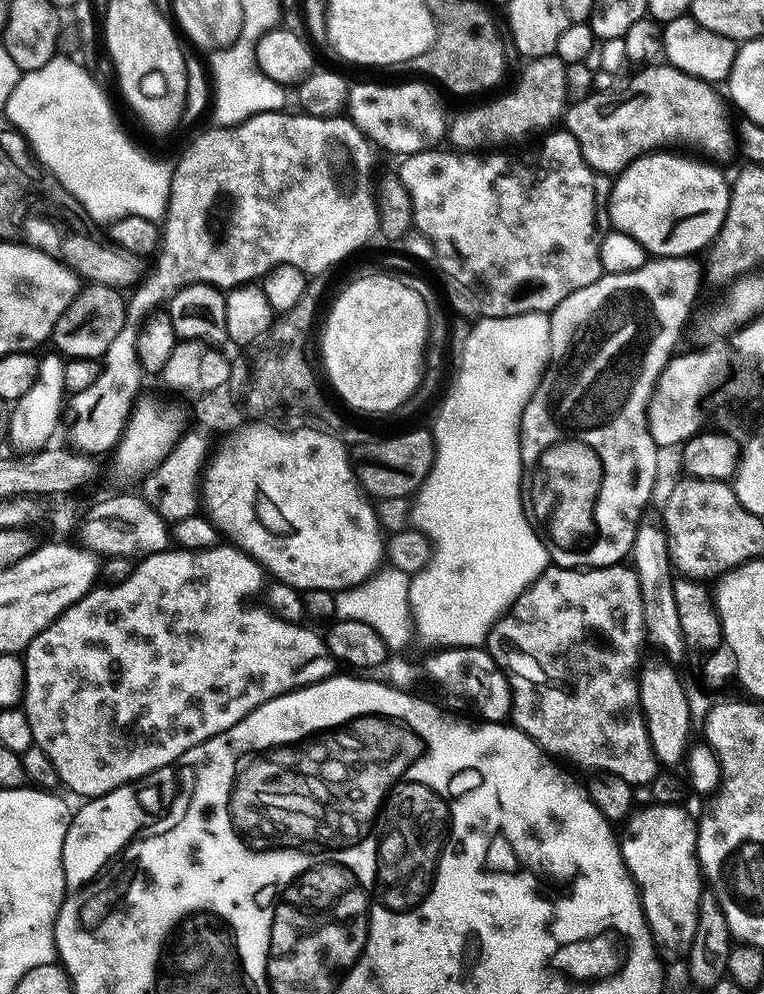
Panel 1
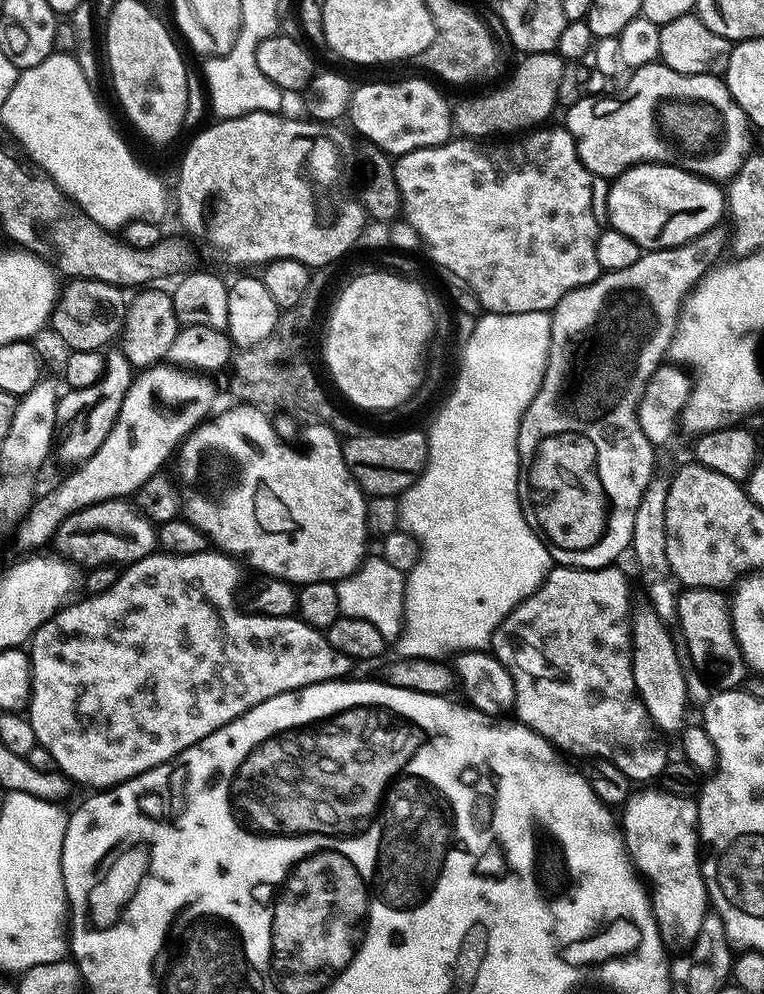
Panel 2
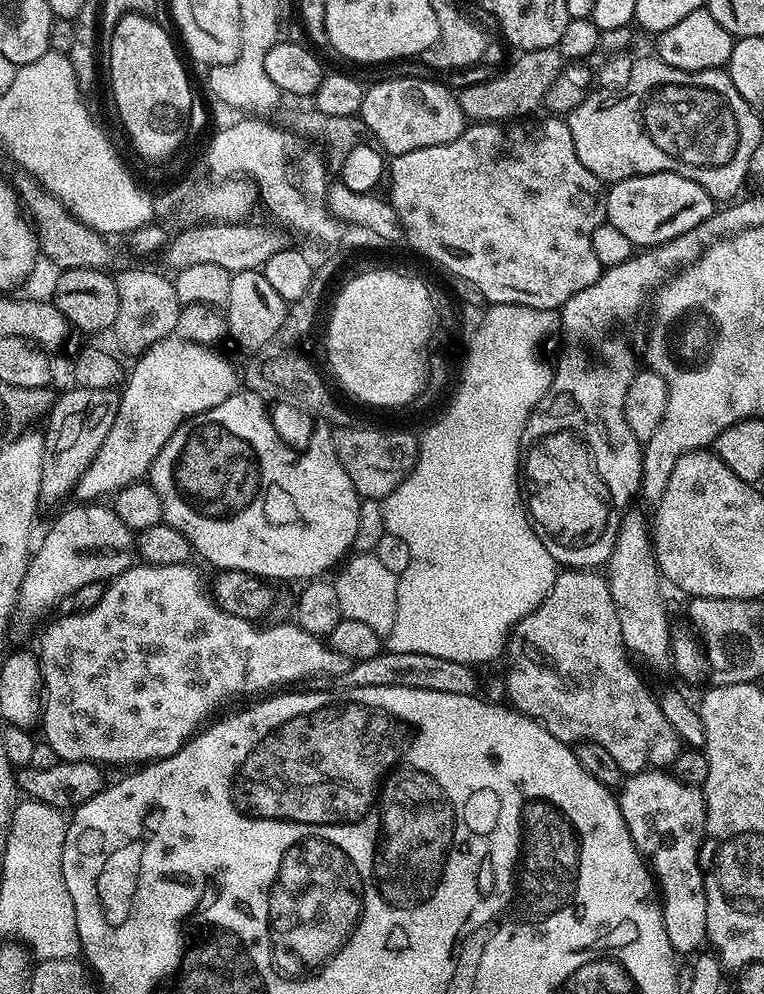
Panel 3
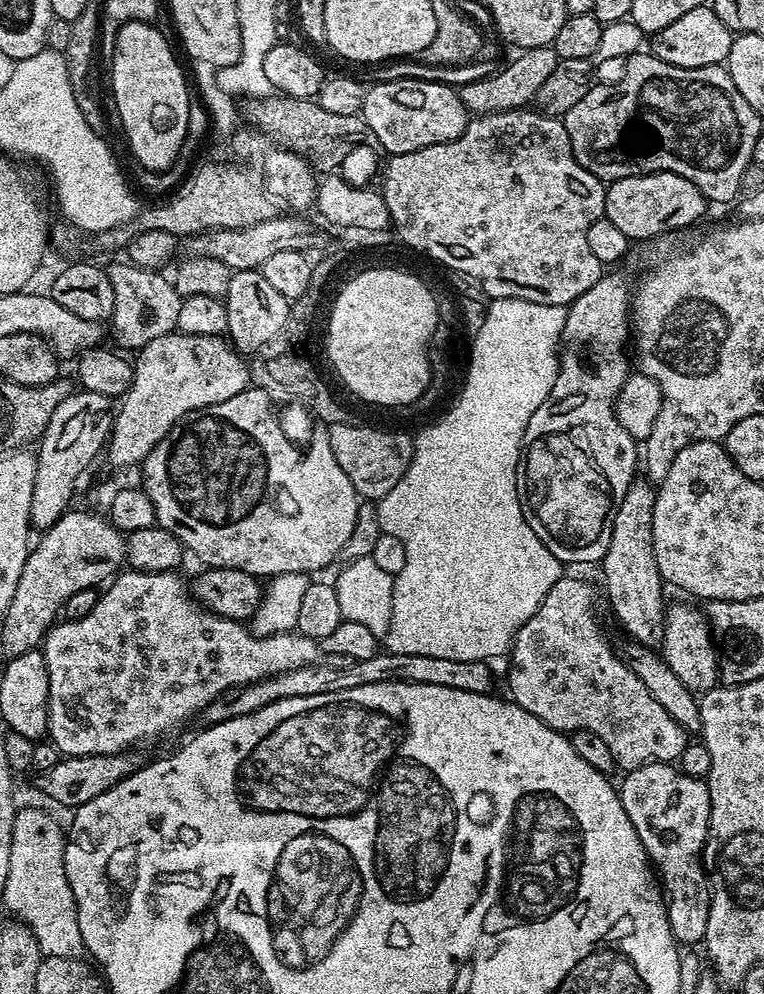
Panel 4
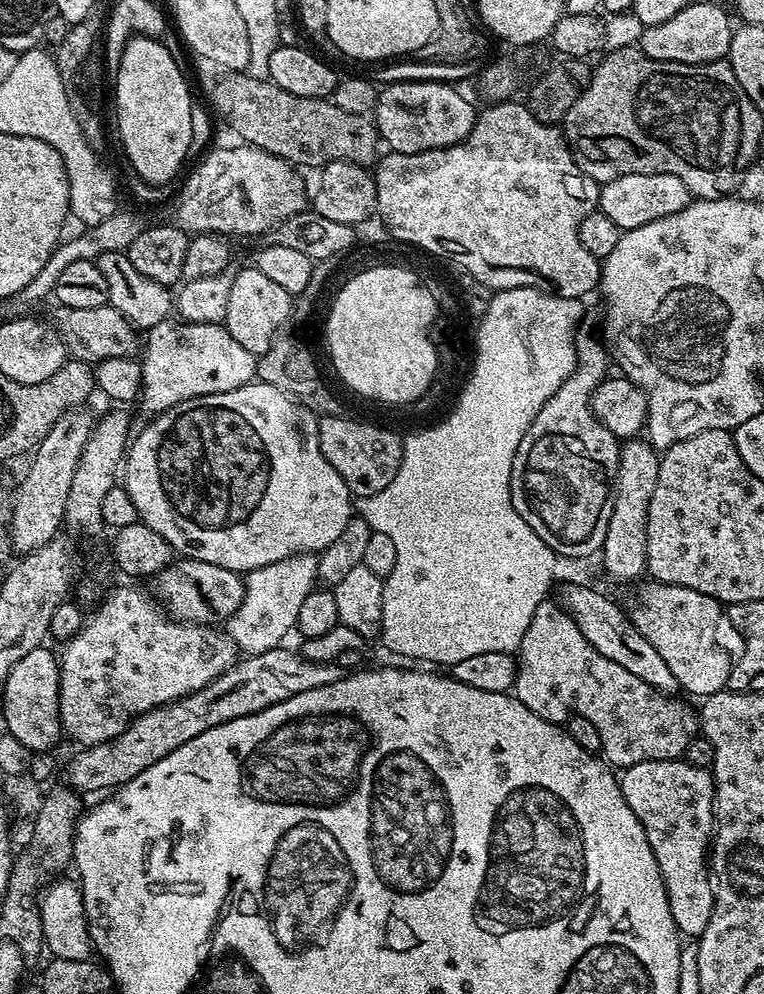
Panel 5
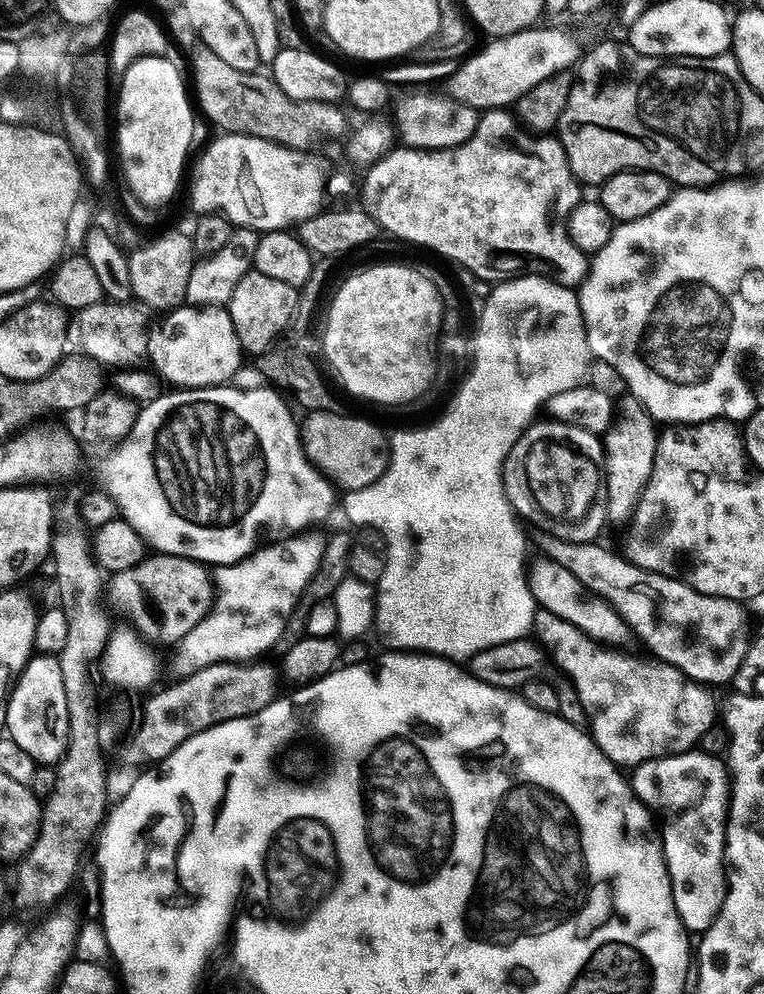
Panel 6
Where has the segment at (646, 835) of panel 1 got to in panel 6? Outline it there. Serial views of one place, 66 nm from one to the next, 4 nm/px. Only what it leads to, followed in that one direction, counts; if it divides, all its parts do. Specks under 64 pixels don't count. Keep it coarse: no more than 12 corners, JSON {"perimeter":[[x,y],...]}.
{"perimeter":[[699,750],[642,762],[632,792],[658,839],[685,929],[728,893],[725,761]]}

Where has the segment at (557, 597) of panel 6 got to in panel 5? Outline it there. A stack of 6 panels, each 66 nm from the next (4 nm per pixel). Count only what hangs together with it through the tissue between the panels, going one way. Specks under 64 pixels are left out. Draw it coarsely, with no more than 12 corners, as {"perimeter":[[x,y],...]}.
{"perimeter":[[584,584],[558,603],[582,635],[665,696],[681,691],[627,611]]}

